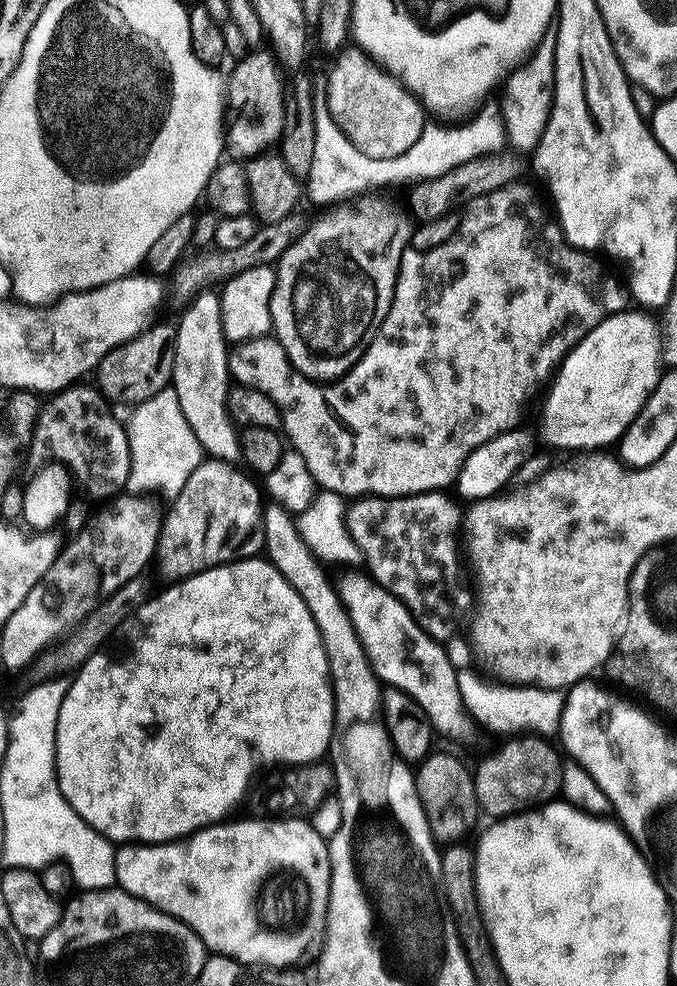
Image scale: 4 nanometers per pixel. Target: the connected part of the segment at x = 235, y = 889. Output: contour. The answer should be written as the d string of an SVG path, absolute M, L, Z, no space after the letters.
M236 820L233 824L221 822L199 829L187 838L165 842L163 844L142 844L128 842L119 845L115 854L115 876L117 885L134 898L153 904L158 910L170 914L190 926L202 938L205 949L212 954L232 956L244 964L257 966L287 967L299 965L303 956L319 953L324 943L324 931L328 921L328 895L332 881L332 867L328 857L328 840L304 820Z

